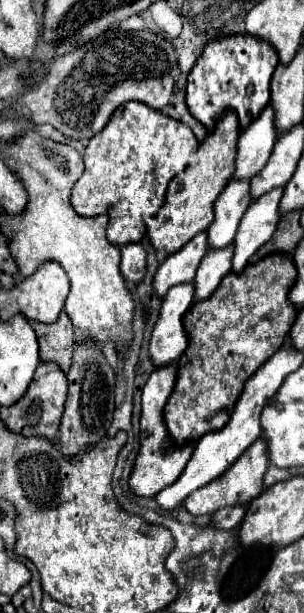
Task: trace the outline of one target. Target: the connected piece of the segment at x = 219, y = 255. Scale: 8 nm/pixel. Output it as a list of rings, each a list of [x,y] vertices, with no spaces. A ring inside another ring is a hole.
[[[232,245],[228,249],[220,251],[208,251],[204,259],[198,265],[196,279],[192,281],[194,285],[194,303],[208,299],[212,291],[220,285],[224,275],[230,273],[230,259],[232,259]]]

